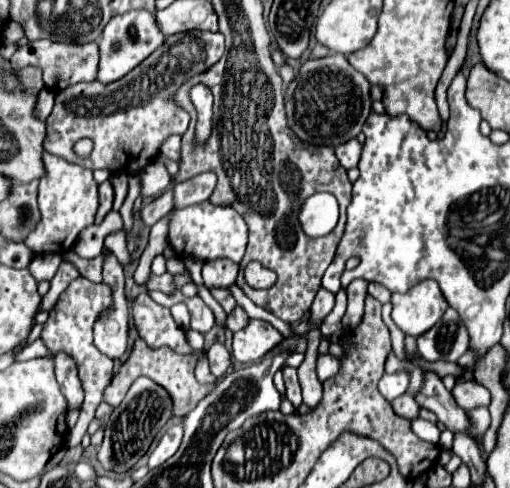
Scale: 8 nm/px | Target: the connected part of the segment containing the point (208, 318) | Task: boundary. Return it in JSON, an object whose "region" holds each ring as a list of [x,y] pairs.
{"region":[[[181,298],[179,302],[185,302],[189,306],[189,314],[191,314],[191,330],[197,330],[201,334],[207,334],[213,326],[215,326],[215,316],[211,312],[211,308],[199,298]]]}

